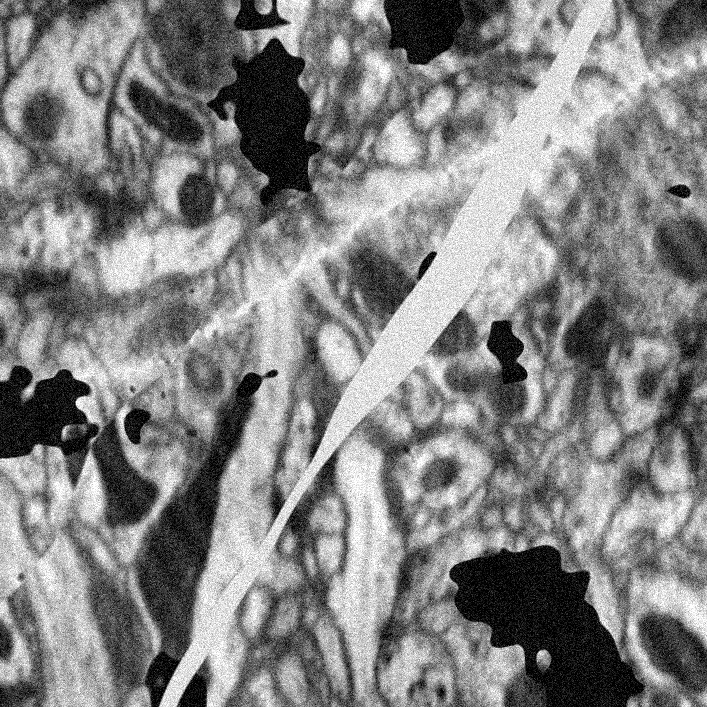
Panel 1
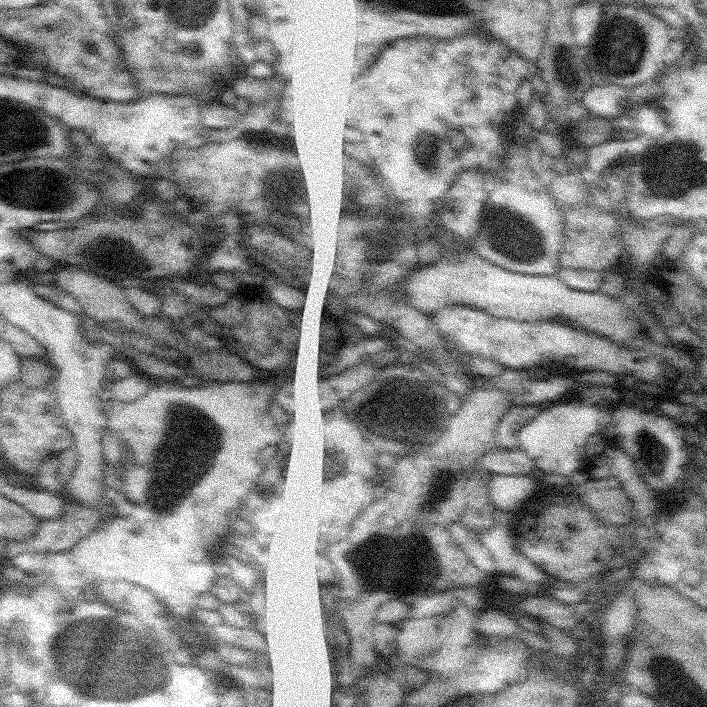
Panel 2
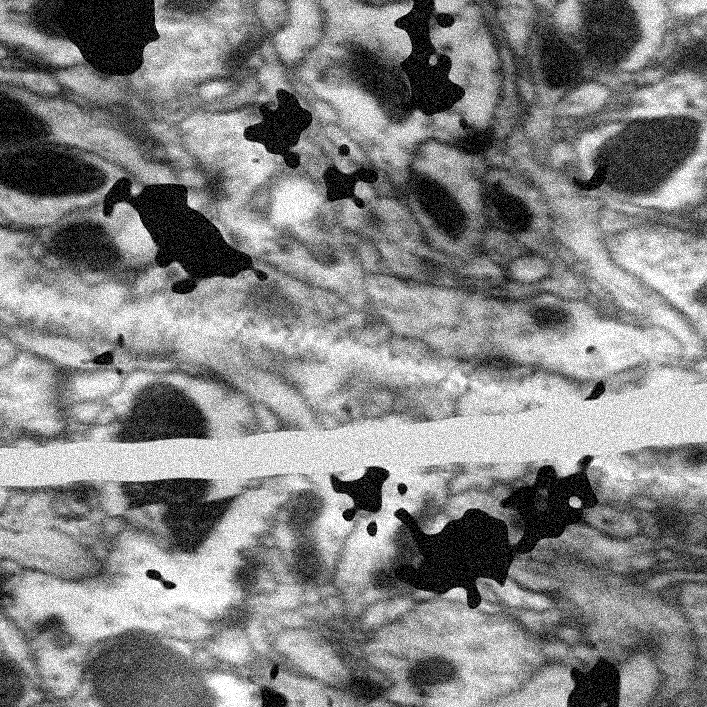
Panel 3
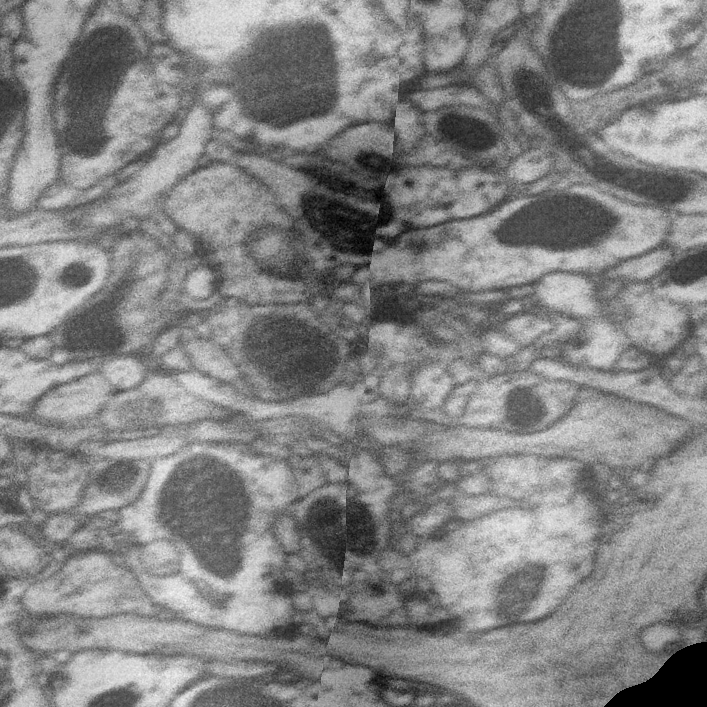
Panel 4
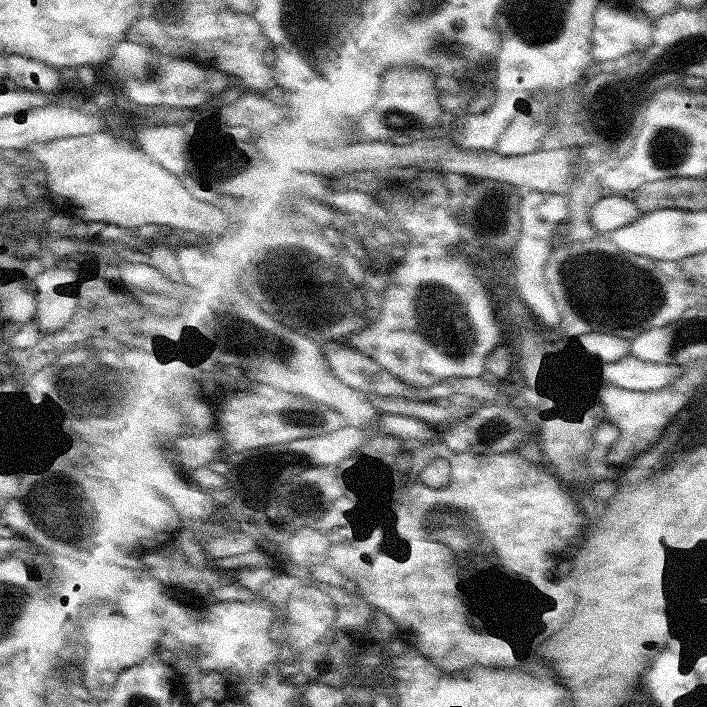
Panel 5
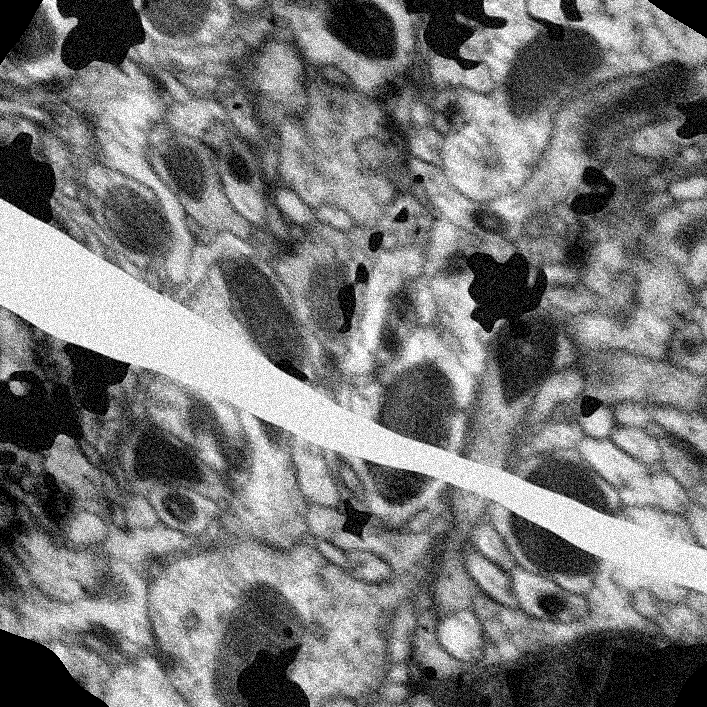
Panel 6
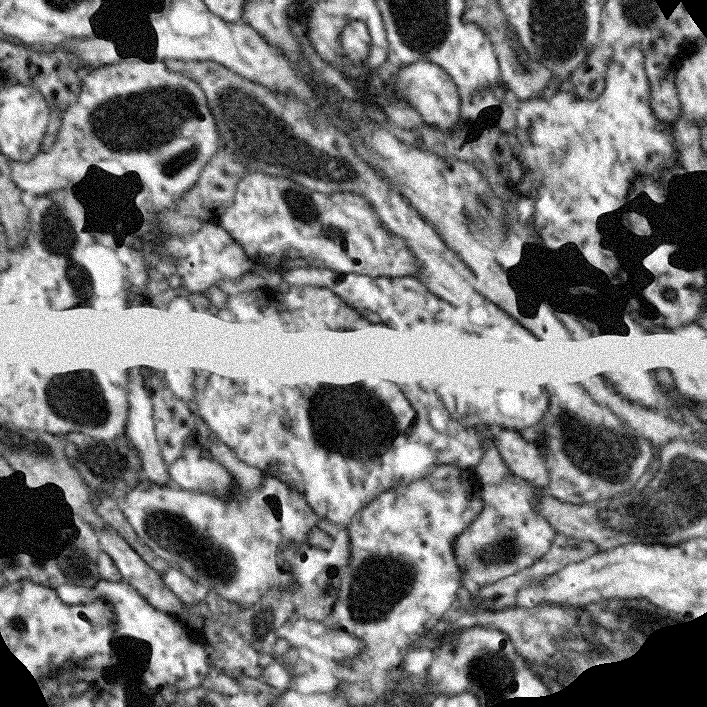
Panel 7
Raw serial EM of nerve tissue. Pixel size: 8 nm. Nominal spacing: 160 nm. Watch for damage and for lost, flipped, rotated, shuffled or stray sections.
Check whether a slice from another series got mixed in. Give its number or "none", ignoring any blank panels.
7

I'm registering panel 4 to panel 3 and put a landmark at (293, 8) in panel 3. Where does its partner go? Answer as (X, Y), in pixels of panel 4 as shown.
(199, 62)

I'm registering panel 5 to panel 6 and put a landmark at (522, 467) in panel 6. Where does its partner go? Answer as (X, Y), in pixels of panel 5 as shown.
(560, 294)

